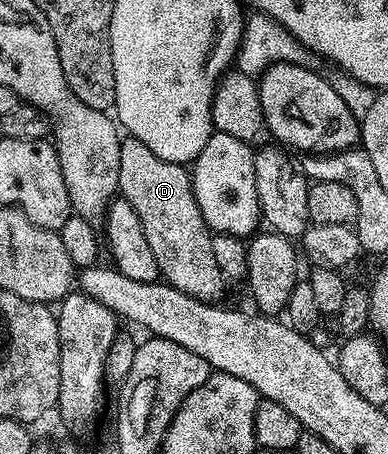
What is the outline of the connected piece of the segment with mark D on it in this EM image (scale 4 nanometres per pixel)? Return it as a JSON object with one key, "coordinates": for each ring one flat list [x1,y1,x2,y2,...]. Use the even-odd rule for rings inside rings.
{"coordinates":[[126,136,119,147,117,188,123,200,135,207,139,223,143,223,143,235,147,235,147,244,155,254,157,271,163,281,195,299,220,302,227,279,223,271,219,271,211,251,214,234,196,202,190,170,179,163,159,159,147,143,139,143,139,139]]}

